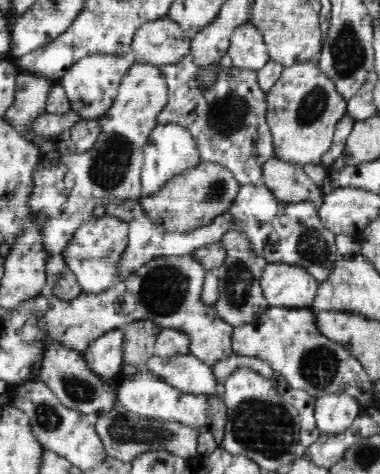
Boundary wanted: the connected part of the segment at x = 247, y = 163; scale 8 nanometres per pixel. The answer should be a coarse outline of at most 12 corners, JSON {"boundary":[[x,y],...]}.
{"boundary":[[191,51],[159,67],[158,125],[189,130],[201,160],[261,185],[274,157],[249,68],[201,81]]}

